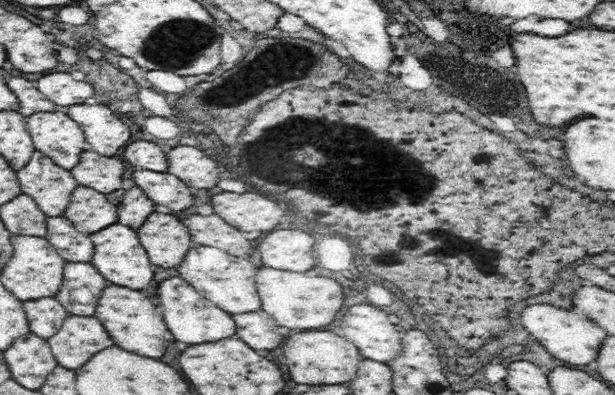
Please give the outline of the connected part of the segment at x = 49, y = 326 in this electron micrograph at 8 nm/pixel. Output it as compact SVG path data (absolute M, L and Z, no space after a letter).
M54 297L30 299L24 303L24 311L28 315L28 325L32 333L42 339L52 339L52 335L56 335L64 321L70 317L66 307Z

